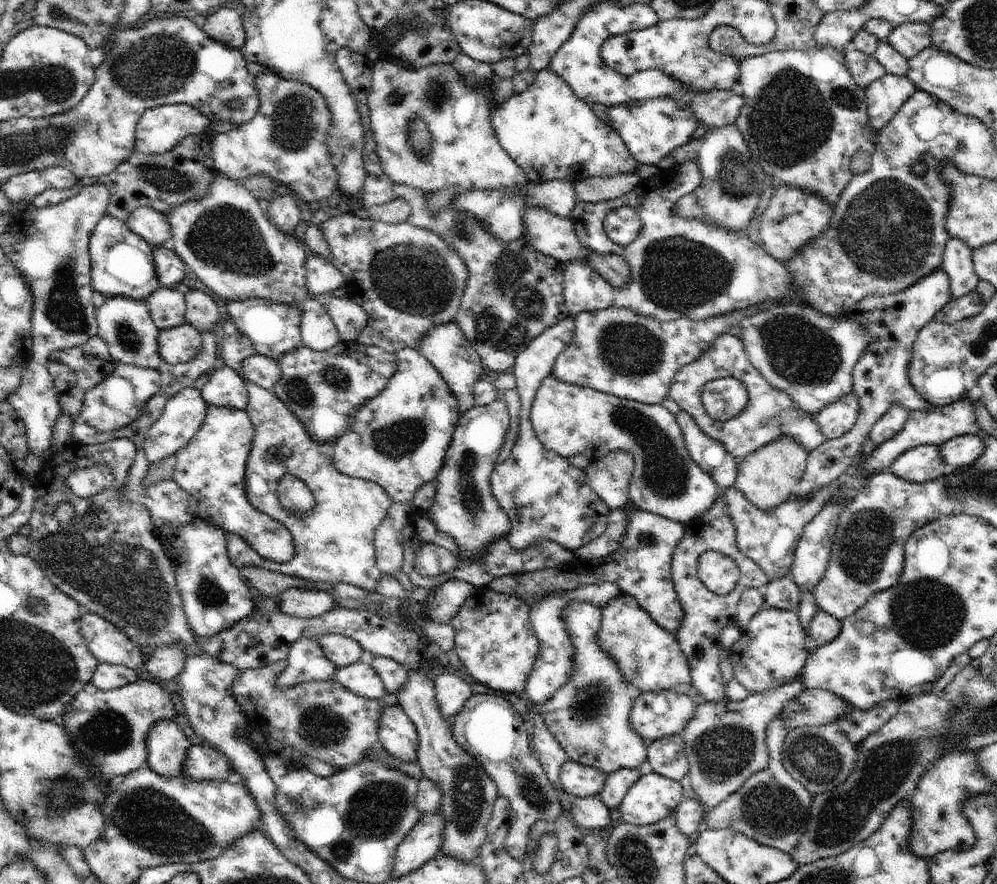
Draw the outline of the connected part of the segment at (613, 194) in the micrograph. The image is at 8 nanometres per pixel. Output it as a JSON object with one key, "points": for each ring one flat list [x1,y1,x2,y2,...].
{"points":[[636,173,617,177,590,177,573,184,577,202,599,203,620,198,642,183]]}

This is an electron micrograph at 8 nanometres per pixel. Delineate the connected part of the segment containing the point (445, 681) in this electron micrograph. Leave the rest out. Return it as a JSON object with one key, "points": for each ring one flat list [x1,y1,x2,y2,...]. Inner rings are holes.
{"points":[[435,674,434,683,435,699,440,712,445,719,452,721,473,695,471,687,461,678,451,674]]}

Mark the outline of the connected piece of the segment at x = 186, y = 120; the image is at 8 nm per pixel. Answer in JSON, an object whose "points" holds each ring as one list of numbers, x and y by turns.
{"points":[[184,103,158,105,144,111,135,128,135,150,145,155,161,155,176,148,187,136,206,132,210,124,198,109]]}

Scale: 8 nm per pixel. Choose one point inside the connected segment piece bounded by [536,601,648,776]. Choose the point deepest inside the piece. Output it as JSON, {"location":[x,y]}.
{"location":[589,716]}

